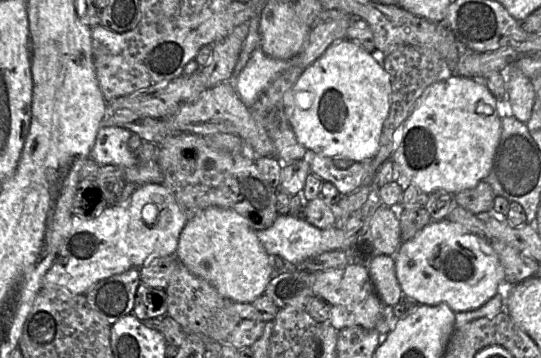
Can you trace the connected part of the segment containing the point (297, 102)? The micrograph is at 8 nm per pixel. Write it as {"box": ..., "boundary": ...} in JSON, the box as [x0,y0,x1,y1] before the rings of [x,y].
{"box":[283,39,390,162],"boundary":[[[343,39],[330,45],[303,71],[294,85],[285,93],[283,102],[294,134],[307,151],[354,162],[370,161],[378,152],[383,125],[390,111],[390,76],[369,51],[349,39]]]}

